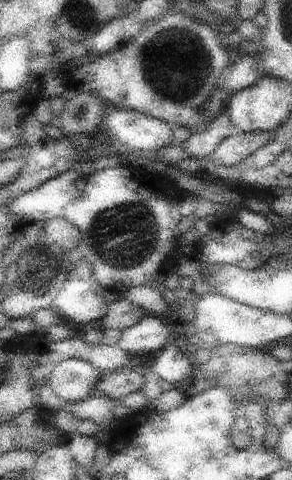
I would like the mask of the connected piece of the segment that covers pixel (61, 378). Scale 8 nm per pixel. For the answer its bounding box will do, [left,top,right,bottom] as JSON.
[48,358,102,404]

